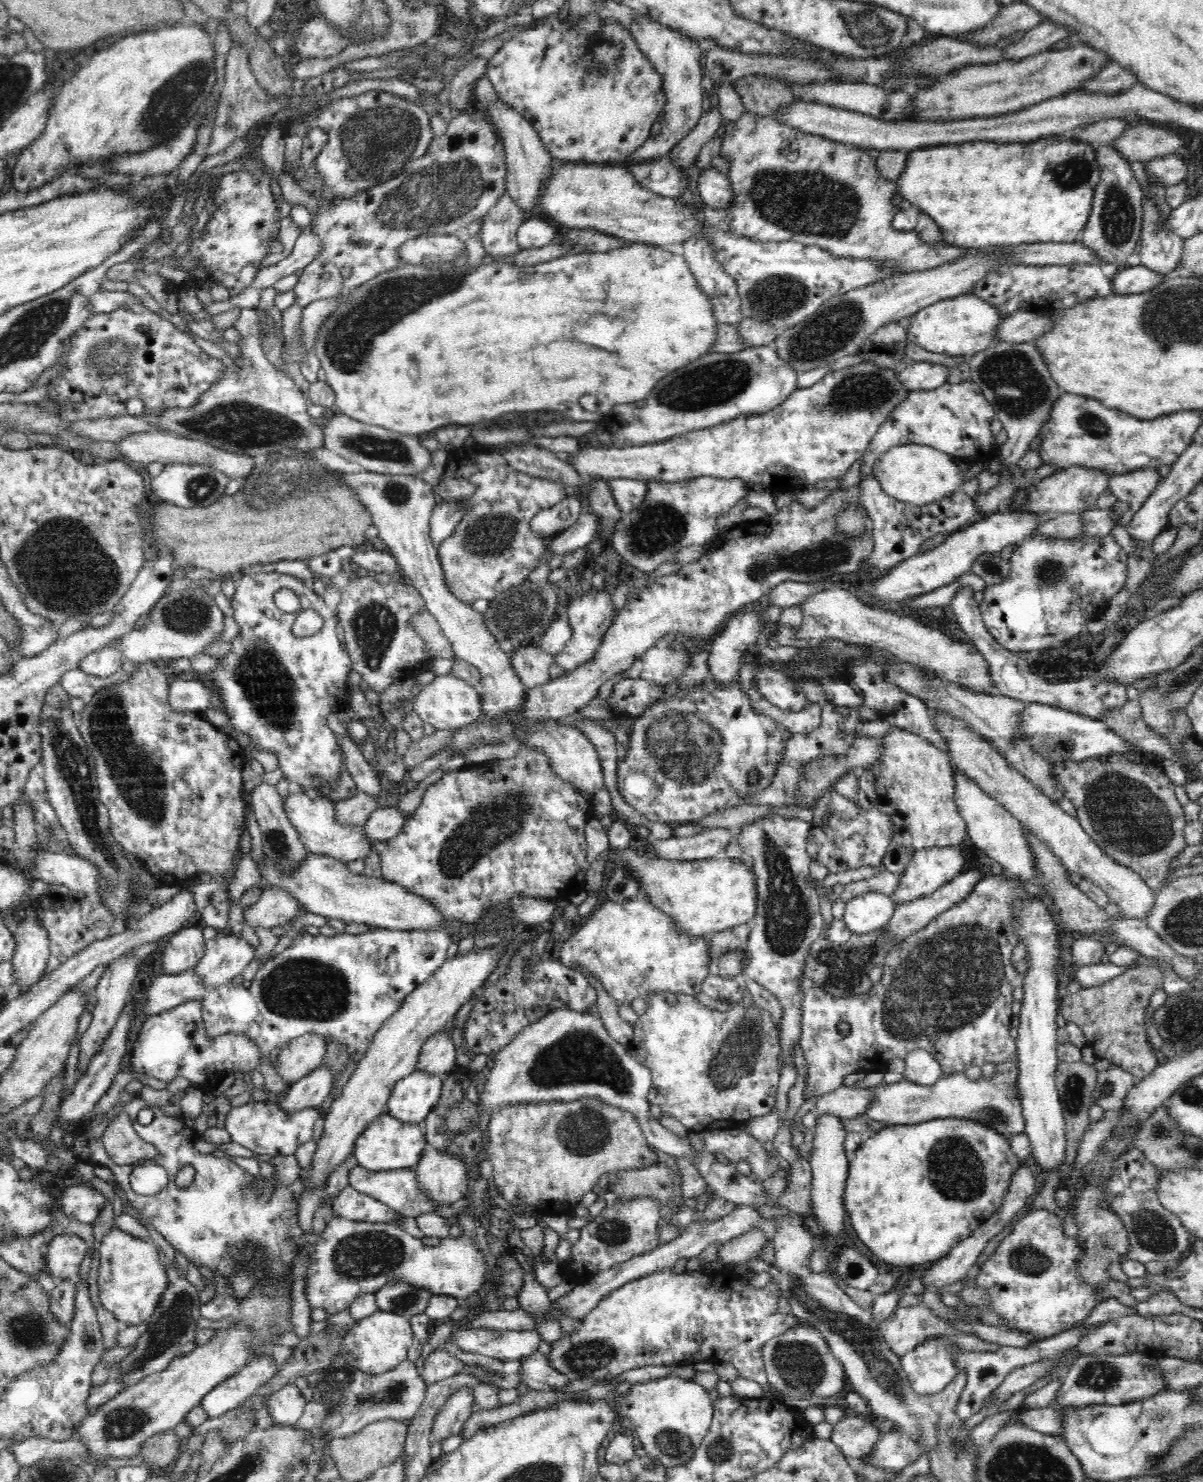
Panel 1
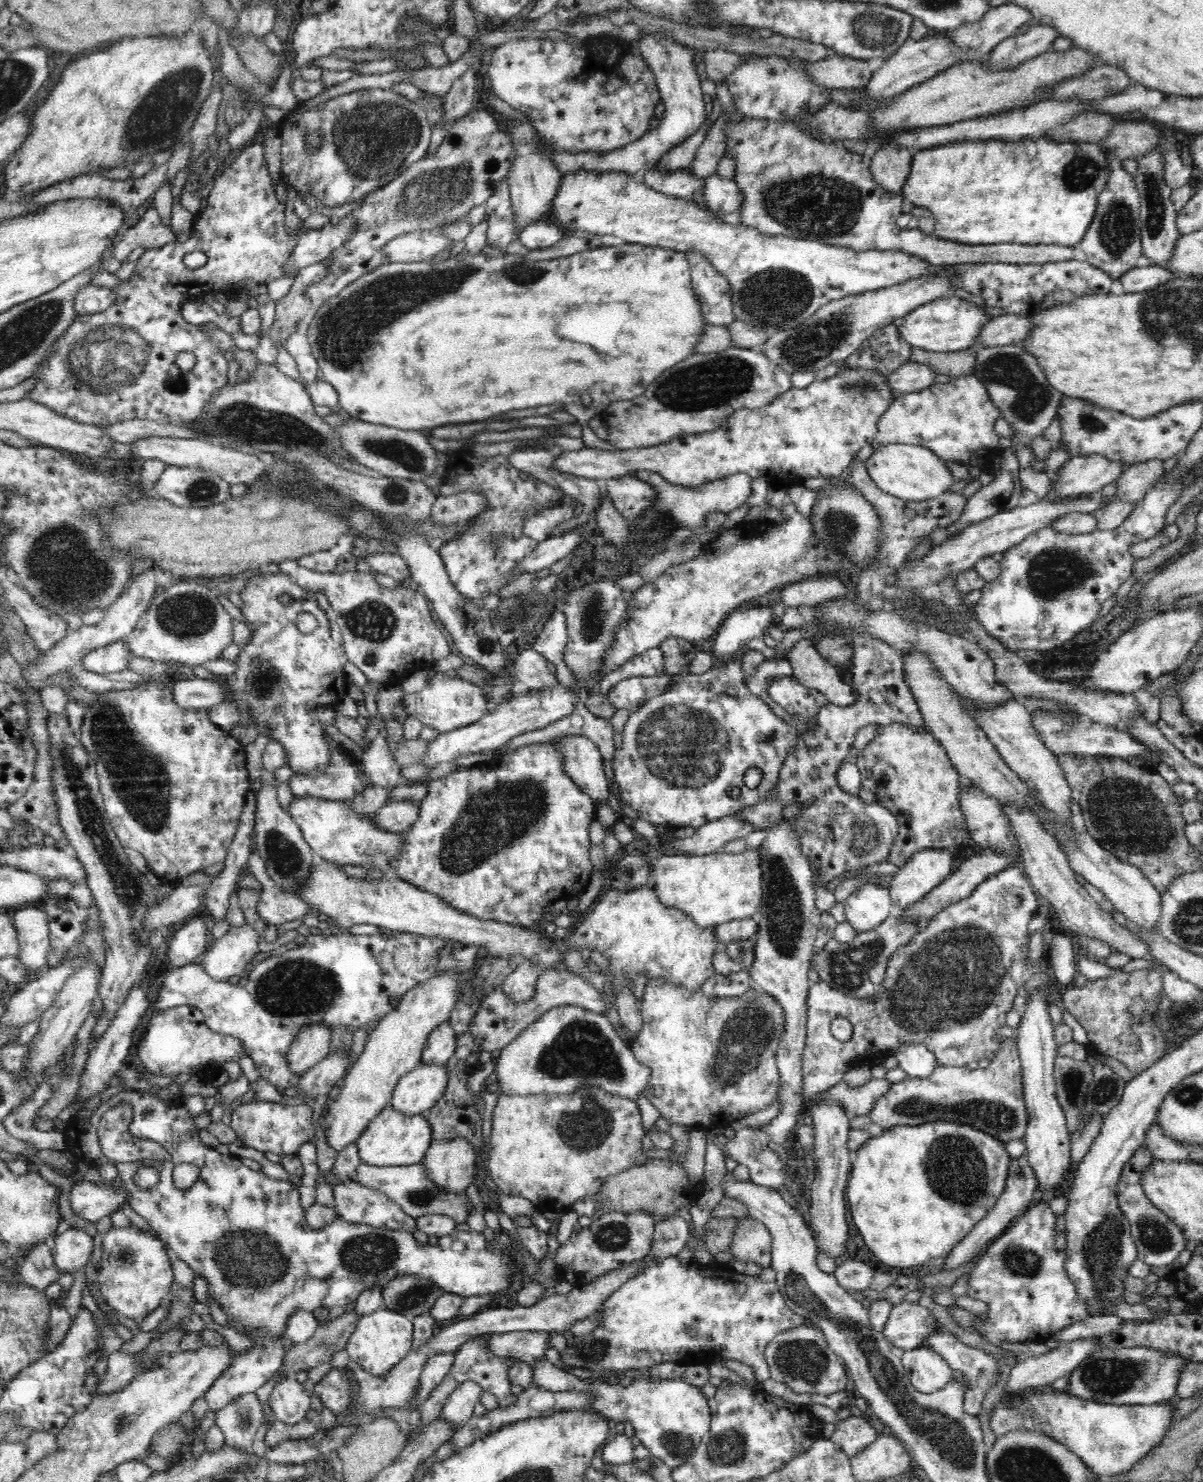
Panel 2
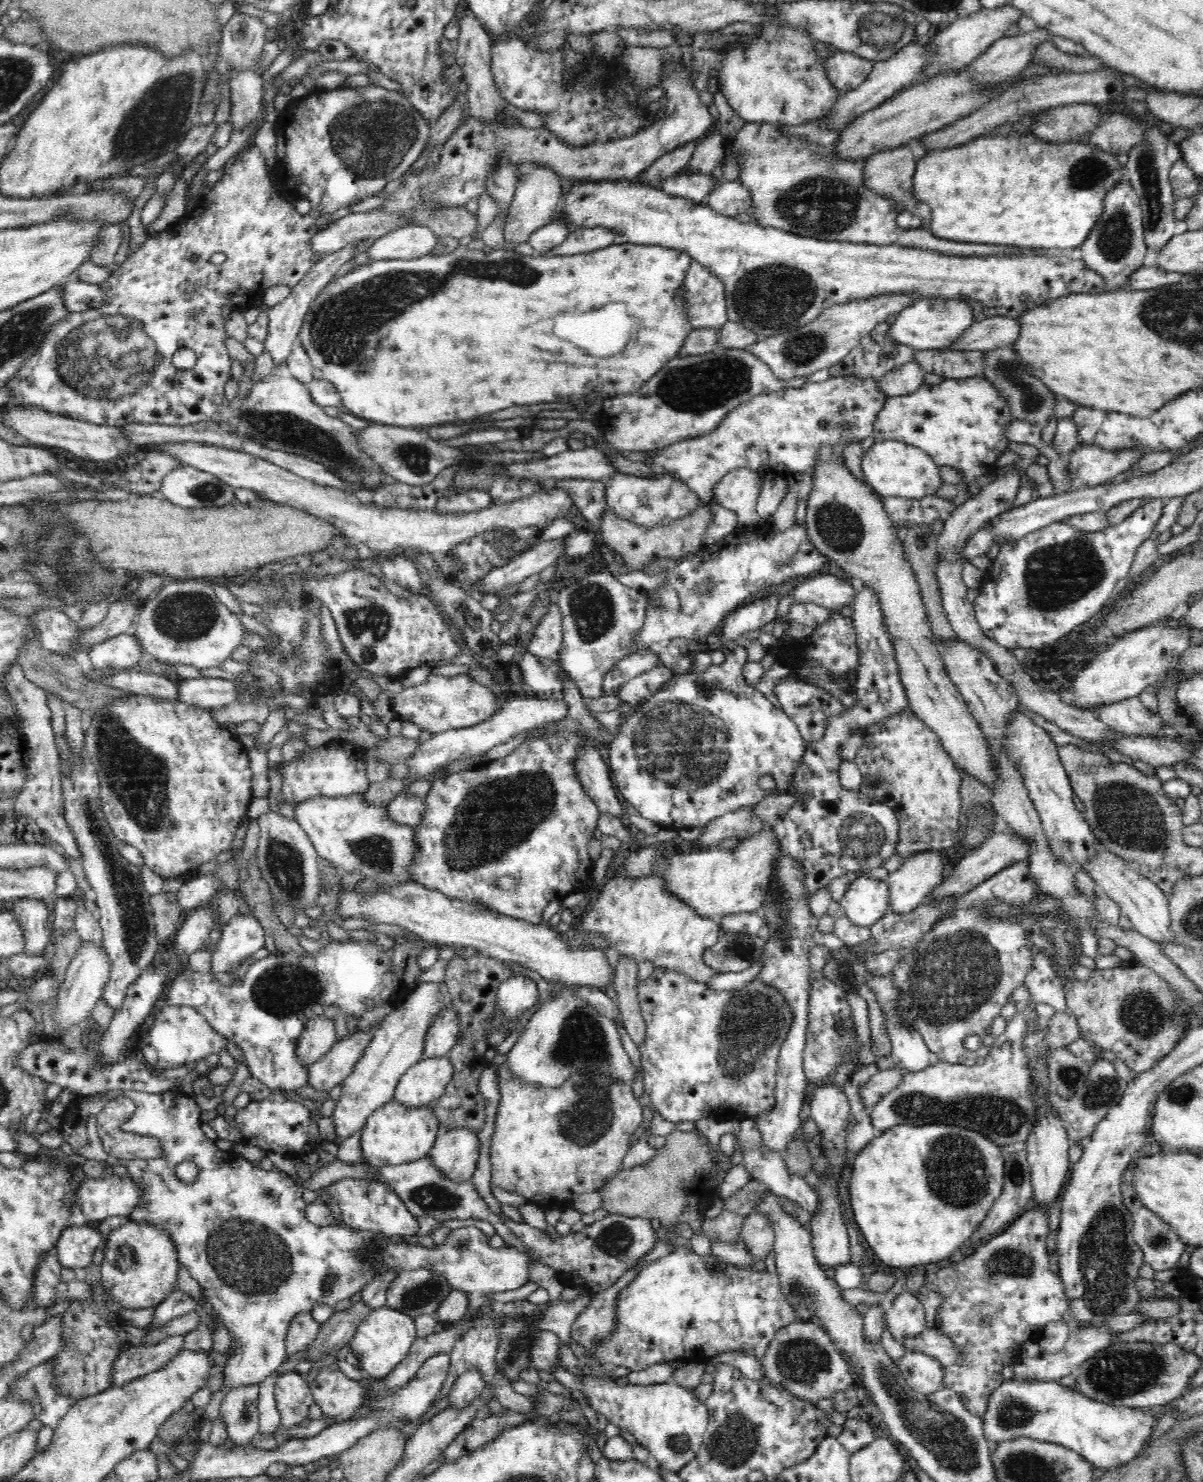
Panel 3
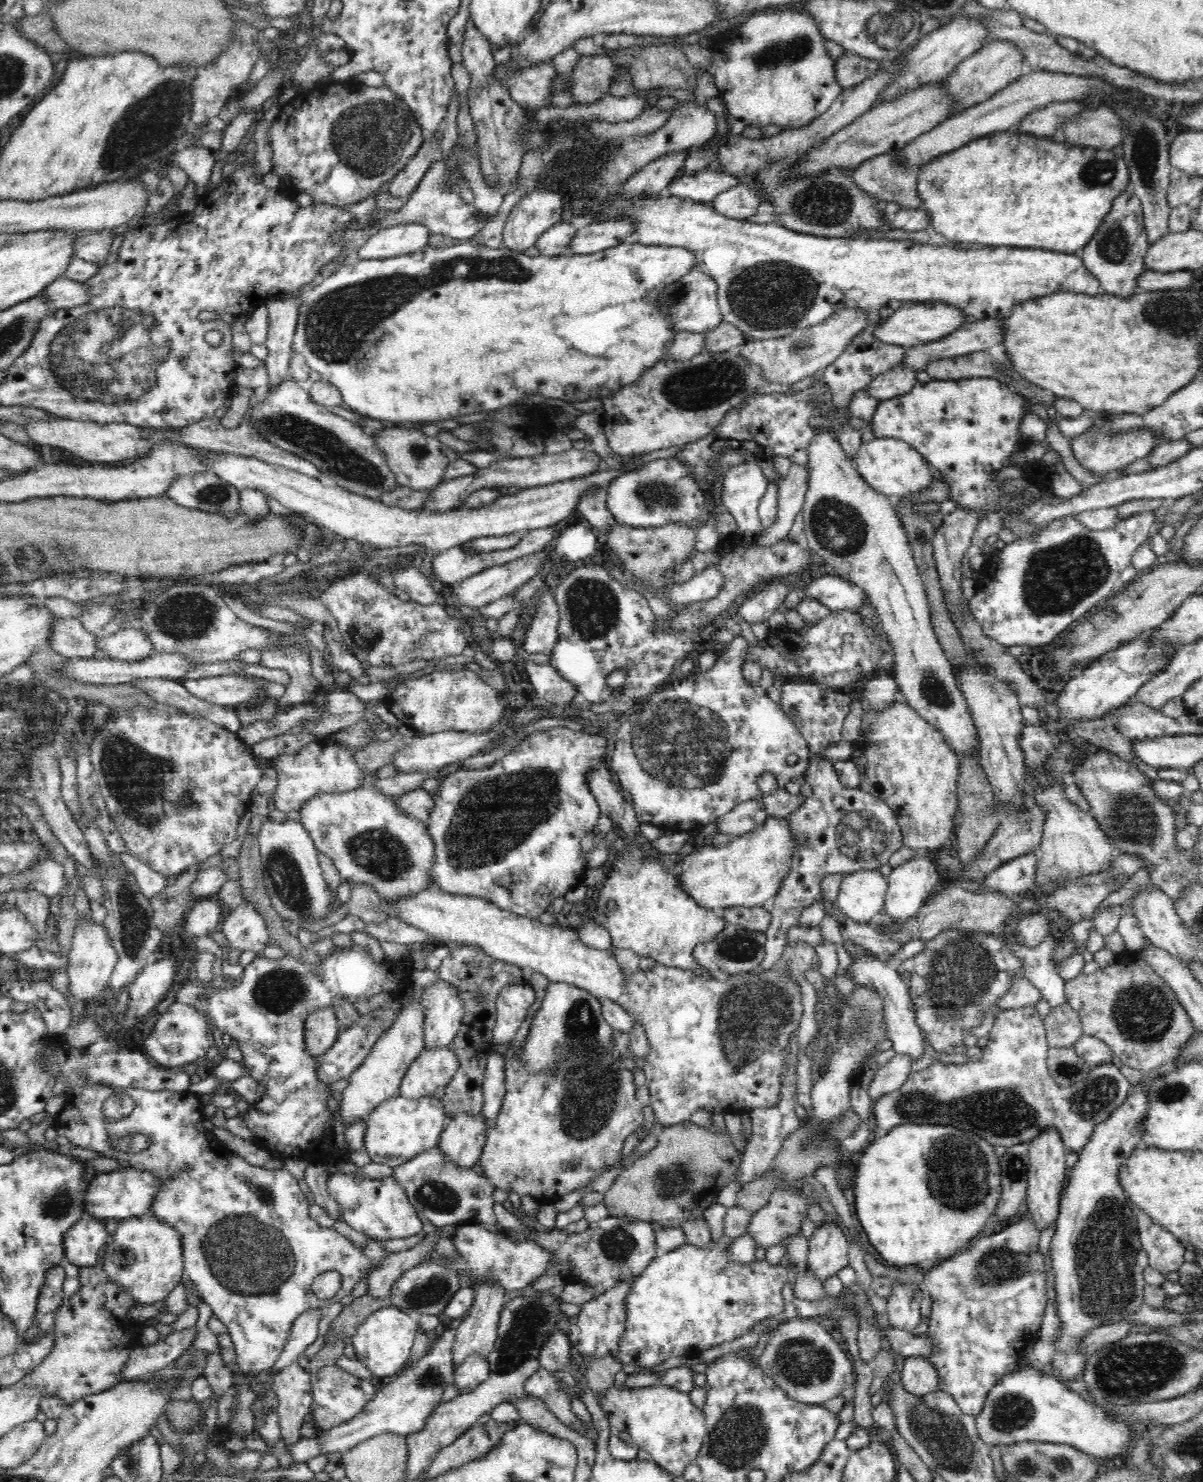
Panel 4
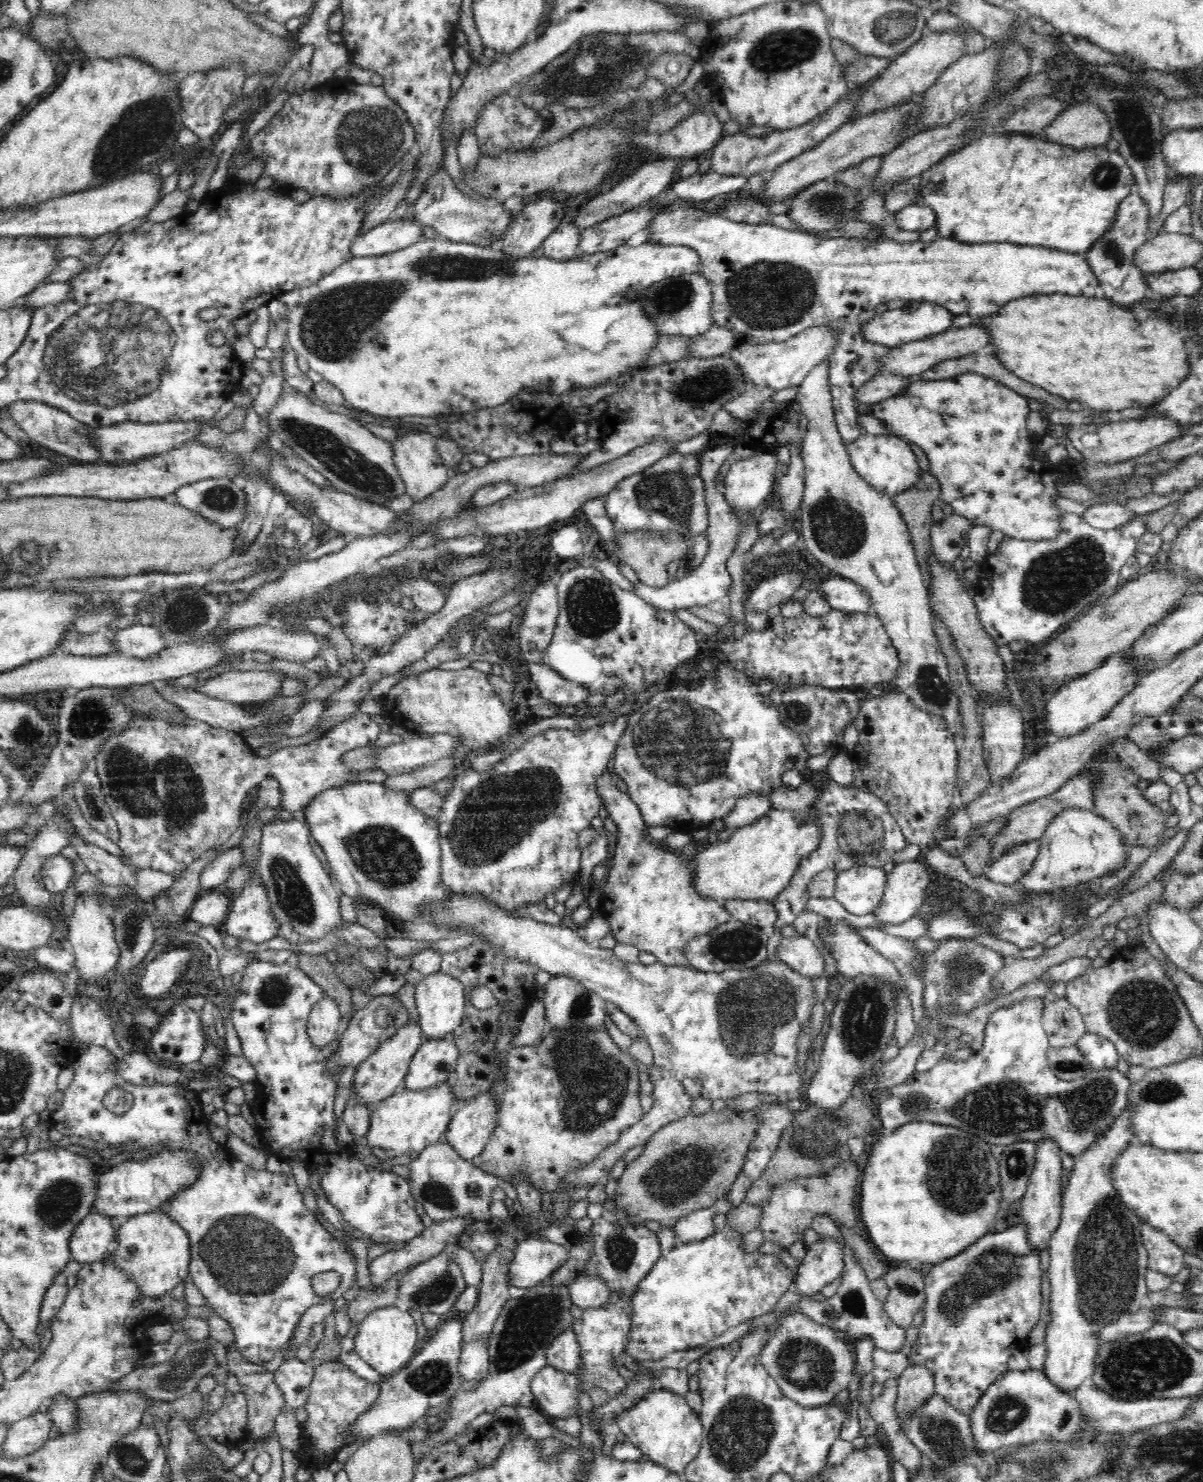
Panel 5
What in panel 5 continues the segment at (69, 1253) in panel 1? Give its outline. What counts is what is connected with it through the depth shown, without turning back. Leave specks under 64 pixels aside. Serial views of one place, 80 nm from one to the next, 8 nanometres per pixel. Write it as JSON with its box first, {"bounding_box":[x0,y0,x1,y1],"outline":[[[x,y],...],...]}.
{"bounding_box":[70,1211,120,1266],"outline":[[[94,1211],[85,1216],[70,1238],[73,1261],[81,1266],[103,1260],[116,1245],[120,1221]]]}

